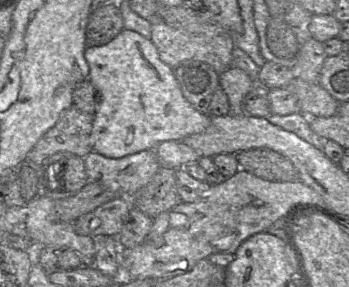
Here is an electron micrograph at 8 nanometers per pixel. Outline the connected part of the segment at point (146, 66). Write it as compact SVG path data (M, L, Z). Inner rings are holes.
M122 29L103 46L87 46L84 57L90 68L89 80L100 93L91 133L93 151L119 159L154 150L164 141L182 141L209 127L210 115L196 110L184 97L173 69L160 59L150 38Z

